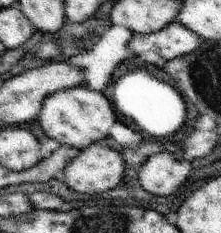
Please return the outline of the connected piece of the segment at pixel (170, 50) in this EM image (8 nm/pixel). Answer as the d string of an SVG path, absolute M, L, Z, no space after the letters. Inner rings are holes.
M174 21L168 26L165 26L160 32L155 32L149 35L133 33L128 46L131 48L131 52L134 52L136 56L140 56L140 54L144 54L144 52L150 52L150 50L153 50L162 56L164 60L171 61L198 50L200 44L202 44L202 40L203 38L198 36L193 30L186 28L178 21Z

